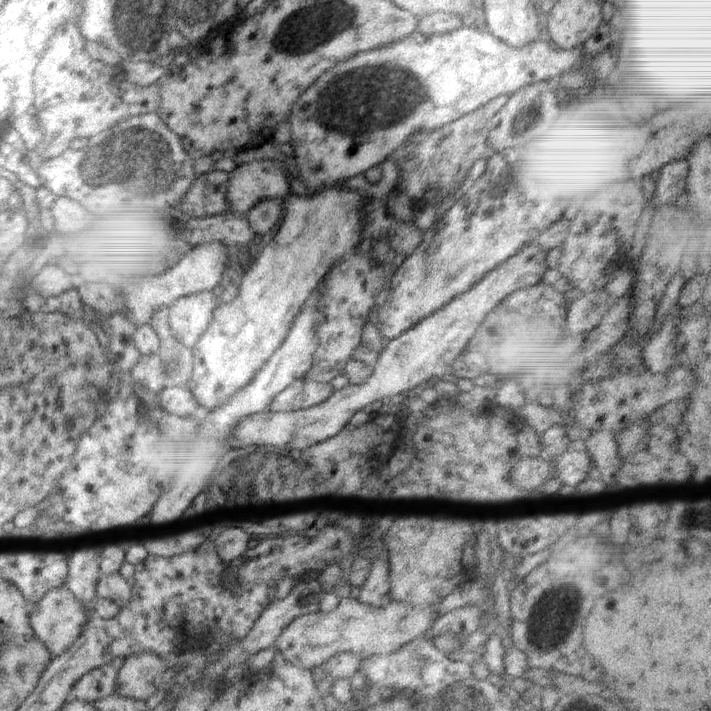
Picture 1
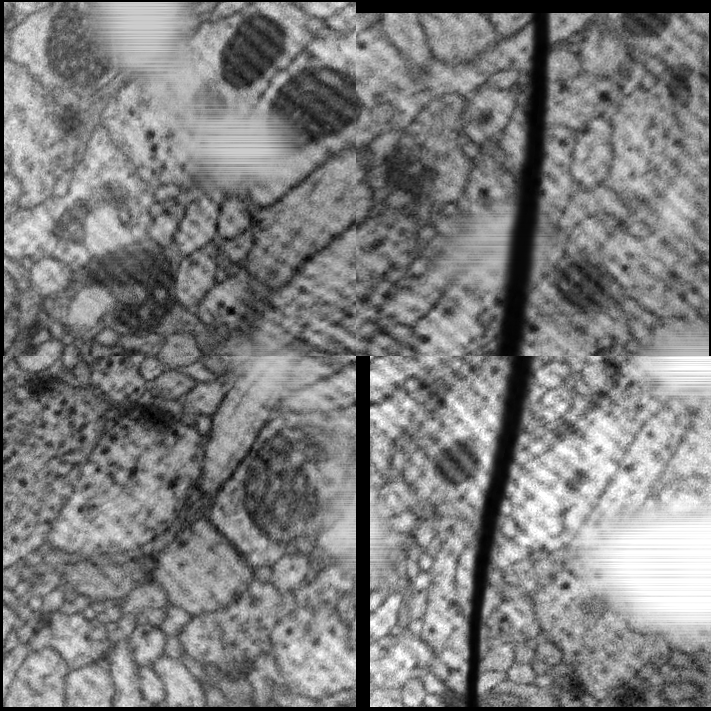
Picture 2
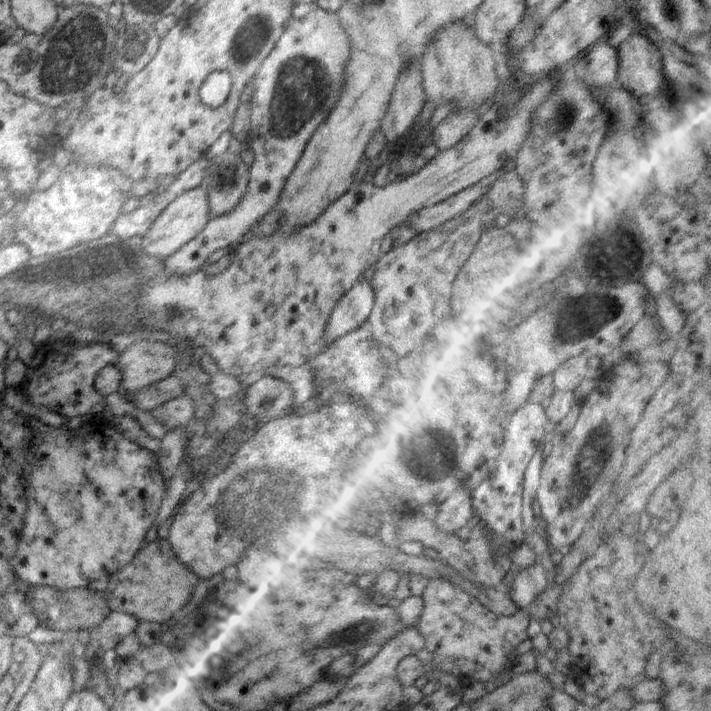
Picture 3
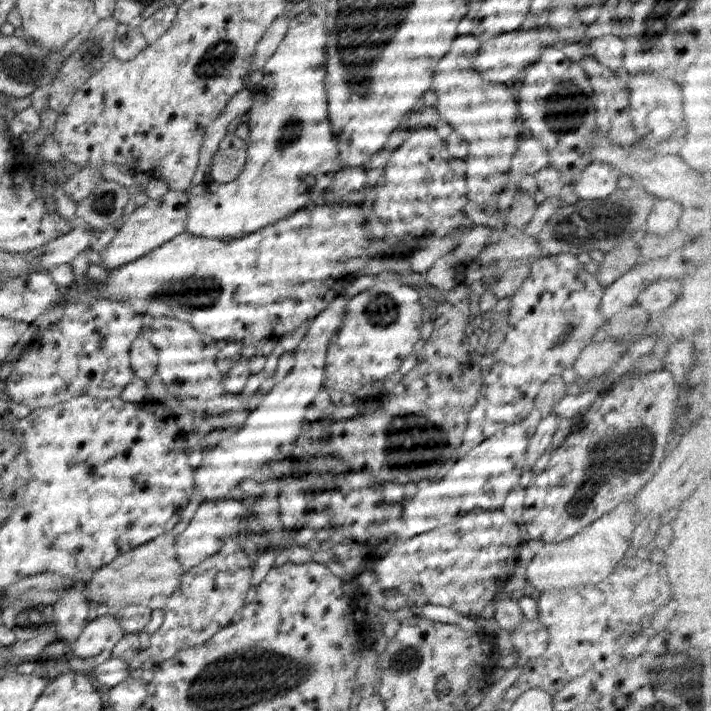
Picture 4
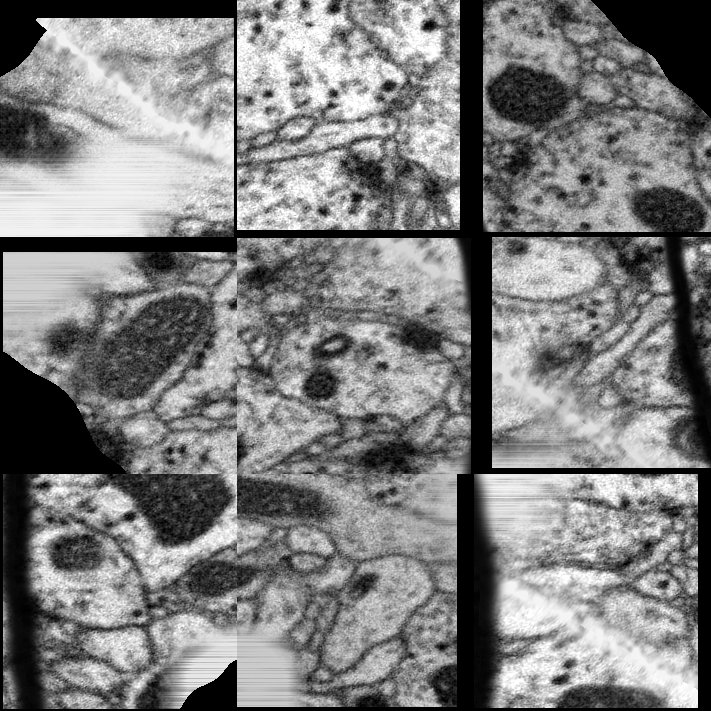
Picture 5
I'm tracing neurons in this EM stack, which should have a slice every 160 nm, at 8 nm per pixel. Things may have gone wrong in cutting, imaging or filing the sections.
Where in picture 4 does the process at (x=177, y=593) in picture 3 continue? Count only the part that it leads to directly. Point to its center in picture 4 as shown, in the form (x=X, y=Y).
(x=147, y=577)

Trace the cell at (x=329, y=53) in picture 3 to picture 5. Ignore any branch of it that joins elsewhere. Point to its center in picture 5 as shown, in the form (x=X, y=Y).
(x=291, y=48)

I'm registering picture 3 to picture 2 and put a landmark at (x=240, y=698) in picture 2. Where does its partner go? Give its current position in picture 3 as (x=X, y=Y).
(x=219, y=676)

